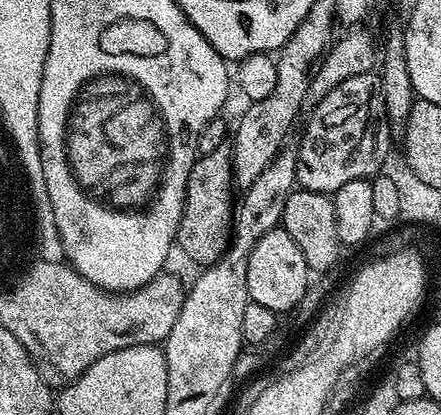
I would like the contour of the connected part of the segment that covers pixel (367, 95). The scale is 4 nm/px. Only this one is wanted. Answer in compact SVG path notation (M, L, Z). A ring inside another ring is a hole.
M350 80L343 86L337 86L314 105L317 107L314 108L313 115L310 116L309 123L301 134L301 146L296 147L297 186L300 189L331 196L350 180L372 179L382 169L384 158L391 151L389 145L391 125L385 111L382 91L376 85L373 87L371 83L365 81L369 80Z

